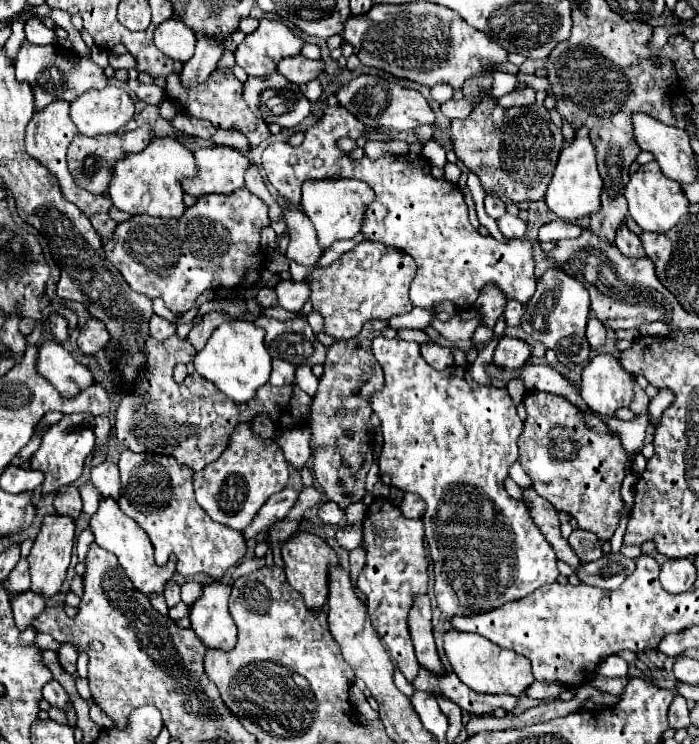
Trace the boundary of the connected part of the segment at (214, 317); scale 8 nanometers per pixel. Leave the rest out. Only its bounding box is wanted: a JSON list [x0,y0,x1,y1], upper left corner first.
[186,311,231,351]

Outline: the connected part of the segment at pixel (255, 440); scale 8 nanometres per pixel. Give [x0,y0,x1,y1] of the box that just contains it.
[194,423,288,531]

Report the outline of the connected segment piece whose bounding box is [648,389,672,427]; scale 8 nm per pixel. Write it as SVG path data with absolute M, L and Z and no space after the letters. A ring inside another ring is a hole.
M668 389L658 391L658 395L648 405L648 415L650 415L652 427L658 427L658 421L662 419L662 413L664 413L664 409L668 409L668 405L672 405L672 393L668 393Z

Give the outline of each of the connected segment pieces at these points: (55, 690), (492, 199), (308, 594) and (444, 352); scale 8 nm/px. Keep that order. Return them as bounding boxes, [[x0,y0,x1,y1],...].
[[44,679,70,709],[484,195,506,219],[282,531,338,609],[420,341,454,369]]

